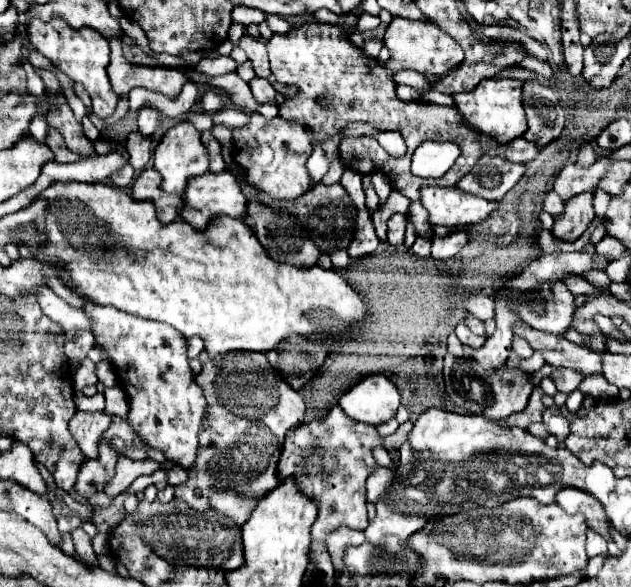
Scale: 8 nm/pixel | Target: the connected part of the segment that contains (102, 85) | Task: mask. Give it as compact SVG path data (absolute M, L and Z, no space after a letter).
M51 18L51 22L43 24L31 24L27 28L29 32L29 40L31 44L37 48L37 52L41 52L43 56L47 56L55 68L59 68L61 72L65 72L73 82L83 84L83 88L89 92L91 100L93 100L93 112L101 118L107 118L115 112L117 100L119 96L111 90L111 82L107 76L107 66L109 66L109 42L97 32L97 30L71 30L67 26L67 22L63 22L61 18Z

